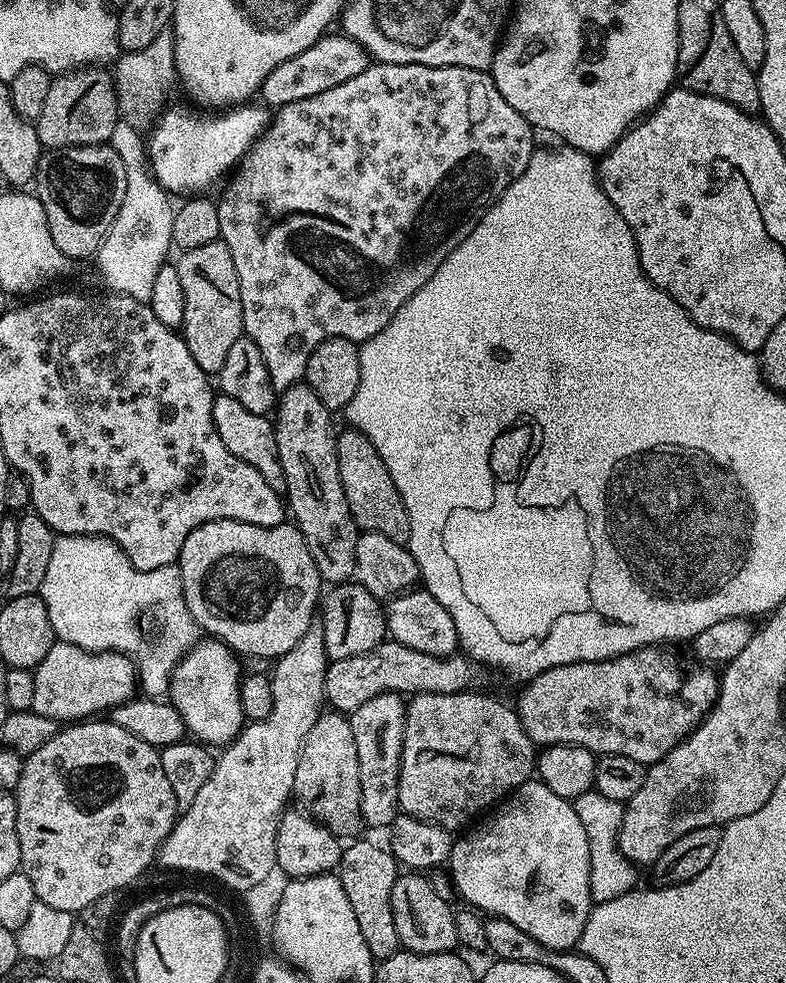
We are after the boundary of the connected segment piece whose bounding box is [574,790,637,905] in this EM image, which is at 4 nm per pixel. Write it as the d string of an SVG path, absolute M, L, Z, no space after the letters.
M594 790L582 794L574 803L578 818L582 818L582 826L586 829L586 838L590 842L590 894L593 905L611 902L613 898L622 898L622 894L637 887L637 869L629 860L625 860L616 841L622 826L625 805L610 798L602 798L602 794Z

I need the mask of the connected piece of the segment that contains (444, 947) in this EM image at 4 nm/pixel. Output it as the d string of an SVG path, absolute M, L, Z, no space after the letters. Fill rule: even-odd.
M397 875L394 890L390 890L390 906L394 910L394 926L398 929L401 949L434 954L451 952L457 947L456 918L454 908L451 908L453 905L449 901L438 898L438 890L434 890L431 879L427 875Z

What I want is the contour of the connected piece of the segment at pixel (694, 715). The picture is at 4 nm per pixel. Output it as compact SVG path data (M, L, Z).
M653 646L609 660L554 666L533 676L521 688L524 689L520 692L520 701L515 701L514 707L520 716L522 730L526 730L533 744L580 744L597 754L622 754L634 758L634 762L651 766L670 754L674 746L682 743L704 721L720 692L720 681L711 667L692 662L689 668L680 669L680 660L672 650Z

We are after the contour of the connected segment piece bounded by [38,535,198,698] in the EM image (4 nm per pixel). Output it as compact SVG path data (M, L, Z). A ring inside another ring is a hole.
M57 535L54 542L54 550L50 553L50 567L46 569L46 578L42 578L42 586L38 595L44 601L46 614L50 614L50 626L54 630L57 641L73 644L74 646L82 646L91 652L120 652L123 656L128 656L136 664L139 687L142 689L143 695L148 698L160 698L167 693L168 684L172 681L172 671L176 669L181 658L195 646L198 639L198 625L184 601L179 563L158 566L158 570L150 570L149 572L138 570L132 565L130 558L126 558L123 550L112 540L107 540L105 536Z

